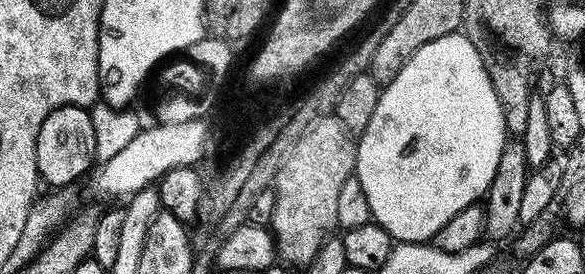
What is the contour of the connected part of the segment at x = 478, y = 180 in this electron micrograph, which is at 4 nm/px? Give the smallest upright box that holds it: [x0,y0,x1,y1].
[356,33,508,243]

